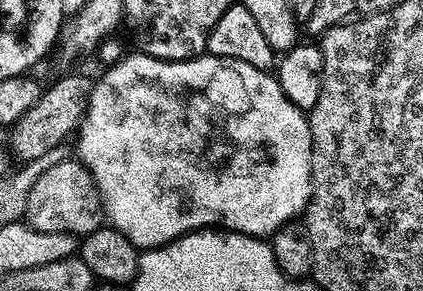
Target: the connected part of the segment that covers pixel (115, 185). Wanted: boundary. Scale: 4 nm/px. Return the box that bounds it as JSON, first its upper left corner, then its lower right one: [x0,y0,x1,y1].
[76,52,312,248]

